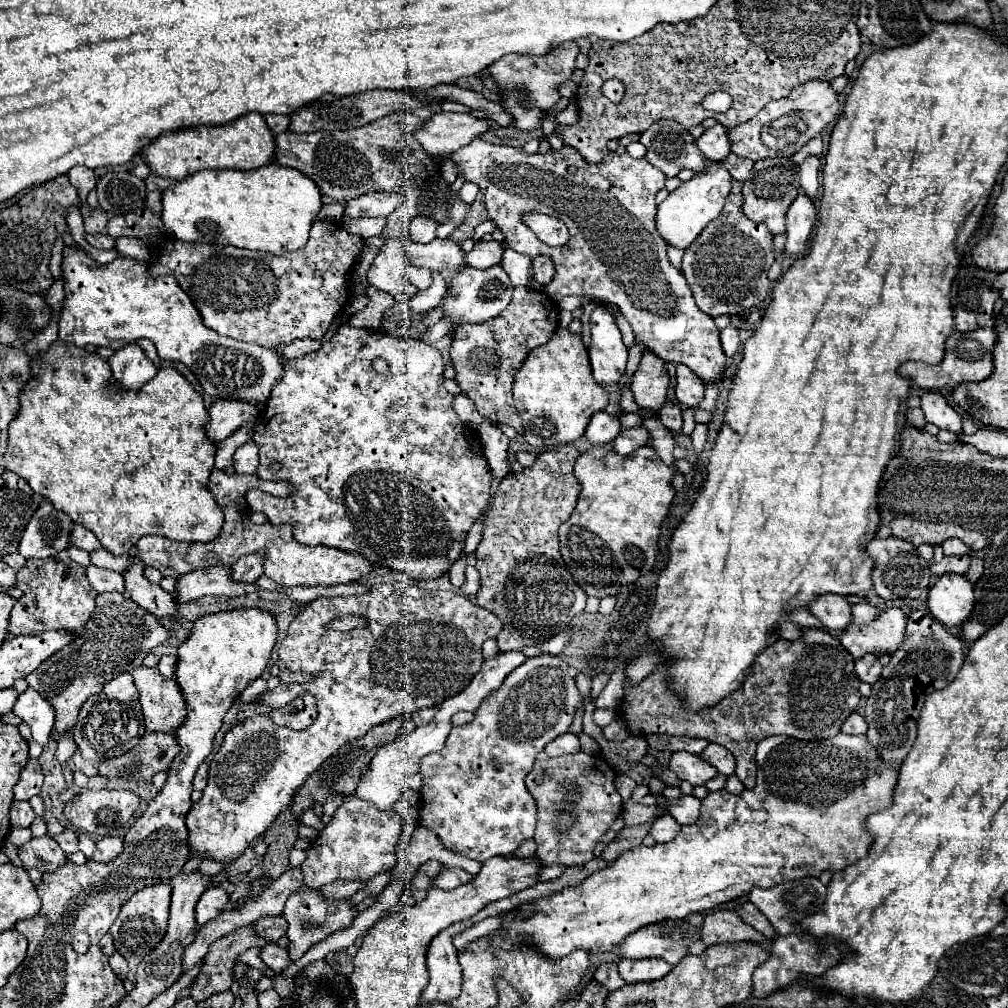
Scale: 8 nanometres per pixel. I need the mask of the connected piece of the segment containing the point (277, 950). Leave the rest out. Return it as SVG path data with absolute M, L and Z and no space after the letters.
M266 944L266 946L262 946L262 948L260 948L260 958L262 958L262 962L264 962L268 968L272 968L272 970L276 970L276 972L282 972L282 970L290 964L286 950L280 948L280 946L276 946L276 944Z

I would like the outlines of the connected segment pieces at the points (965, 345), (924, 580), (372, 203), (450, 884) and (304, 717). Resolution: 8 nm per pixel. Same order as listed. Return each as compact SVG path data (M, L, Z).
M986 326L986 328L974 330L974 332L954 330L954 334L946 340L946 356L938 366L930 366L924 362L906 362L900 366L898 372L906 378L912 378L914 384L922 390L958 386L962 382L980 382L980 380L986 380L994 370L992 352L994 352L996 342L998 342L998 334L996 334L994 326Z
M874 538L868 546L866 546L868 554L872 556L872 560L876 562L874 572L872 572L872 582L874 582L874 590L882 600L896 600L896 598L906 598L906 590L908 588L928 588L930 586L930 570L928 570L928 562L918 554L918 550L900 538Z
M372 192L364 194L360 198L350 200L344 206L344 216L346 218L362 218L362 216L382 216L386 218L392 214L400 204L404 202L404 194L400 192Z
M442 866L440 874L434 878L434 884L442 890L454 890L460 884L466 884L473 880L473 876L462 868L448 868Z
M301 694L284 708L278 708L276 722L288 728L308 728L317 718L316 699L310 694Z

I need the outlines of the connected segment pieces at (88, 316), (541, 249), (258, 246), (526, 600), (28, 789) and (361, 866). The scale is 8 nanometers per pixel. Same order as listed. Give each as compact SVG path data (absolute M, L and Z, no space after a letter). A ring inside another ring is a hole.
M66 246L62 252L62 278L64 278L64 302L58 320L58 340L74 346L106 346L118 350L140 338L154 342L158 356L168 362L184 362L198 374L198 382L206 394L228 400L248 400L260 404L268 400L272 386L282 378L282 356L276 350L266 350L256 344L238 342L208 330L190 298L178 286L174 276L150 276L148 264L134 258L116 258L110 264L96 264L82 248Z
M480 138L470 142L462 150L456 150L450 158L458 164L458 170L460 174L464 174L466 180L480 186L488 216L504 234L504 248L512 248L530 258L544 254L554 260L556 276L544 288L552 300L576 294L592 296L598 302L614 302L620 308L622 316L632 324L636 340L646 344L648 350L652 350L664 362L686 364L700 376L704 384L718 382L722 378L726 356L720 348L720 332L714 320L702 310L698 310L698 306L694 304L686 278L668 262L668 246L656 230L654 196L658 190L664 188L666 176L658 168L650 166L646 158L632 158L626 152L610 152L602 162L590 164L572 146L564 146L562 150L550 150L546 154L528 154L522 148L494 146ZM568 166L576 166L576 174L568 174ZM524 212L542 212L548 216L556 216L568 226L570 240L564 246L546 246L536 238L536 234L530 232L528 226L522 224L520 218Z
M268 164L250 172L240 170L202 170L186 180L174 182L162 192L162 222L166 232L182 242L206 242L236 246L246 250L258 250L268 254L286 254L302 248L308 240L310 224L322 206L322 194L318 186L294 168Z
M572 444L538 454L534 466L502 480L484 518L482 540L476 548L480 572L476 604L502 620L504 628L496 638L500 652L550 640L586 606L584 590L576 586L558 552L558 528L570 518L582 490L572 472L578 454L580 450Z
M30 758L20 772L20 780L14 786L14 798L16 800L32 798L40 794L40 788L42 788L42 768L36 758Z
M346 796L344 804L334 812L330 824L308 846L308 858L302 862L304 882L320 888L334 880L364 880L396 866L394 846L400 838L402 818L394 810L378 810L372 802Z

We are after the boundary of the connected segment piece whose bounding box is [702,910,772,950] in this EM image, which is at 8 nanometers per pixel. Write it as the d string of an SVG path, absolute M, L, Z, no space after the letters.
M714 910L706 916L702 928L702 942L708 946L714 944L736 944L736 942L758 942L772 950L772 942L762 938L758 930L742 922L742 918L732 910Z

